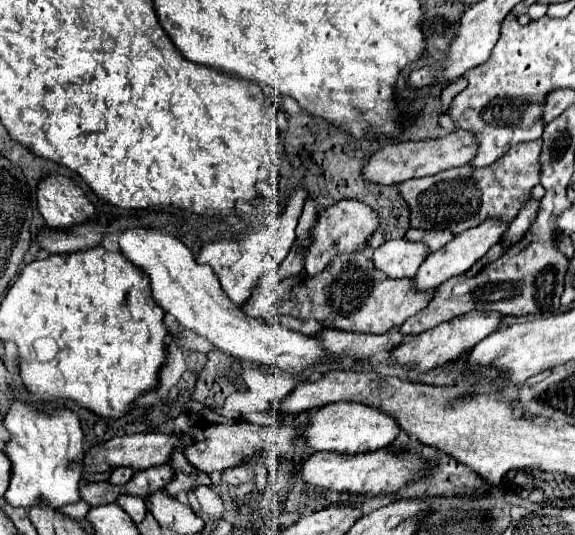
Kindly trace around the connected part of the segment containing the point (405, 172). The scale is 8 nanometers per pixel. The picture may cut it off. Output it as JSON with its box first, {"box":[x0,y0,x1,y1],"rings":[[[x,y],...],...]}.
{"box":[363,130,477,184],"rings":[[[457,130],[449,136],[435,138],[435,140],[423,140],[423,142],[399,142],[399,144],[387,144],[379,152],[371,156],[367,166],[363,168],[363,176],[367,180],[373,180],[377,184],[399,184],[411,178],[423,178],[423,176],[433,176],[437,172],[465,166],[469,164],[475,154],[477,154],[477,140],[475,132],[467,130]]]}

